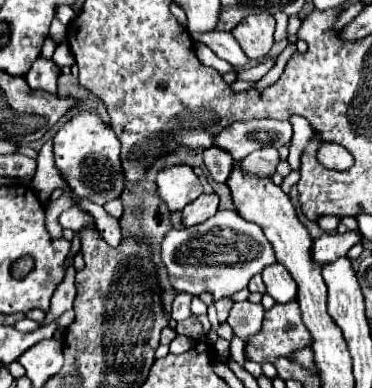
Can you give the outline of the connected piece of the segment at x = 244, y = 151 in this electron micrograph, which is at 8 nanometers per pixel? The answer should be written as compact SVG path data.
M251 120L251 122L233 122L215 136L213 146L229 152L235 160L243 160L253 150L263 146L289 146L293 136L289 122L279 120Z

